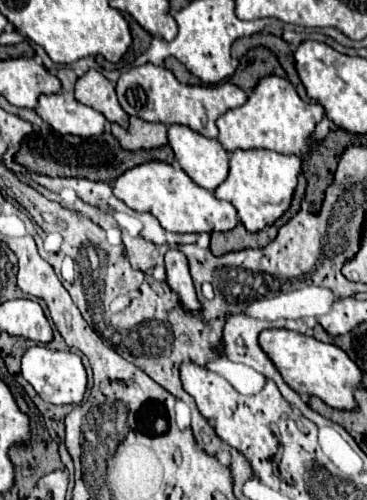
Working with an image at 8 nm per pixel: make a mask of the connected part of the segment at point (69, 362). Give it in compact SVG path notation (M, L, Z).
M34 345L22 357L22 375L36 389L36 393L48 403L78 405L84 399L88 377L86 377L86 369L82 365L82 359L72 351L52 351L48 347Z

